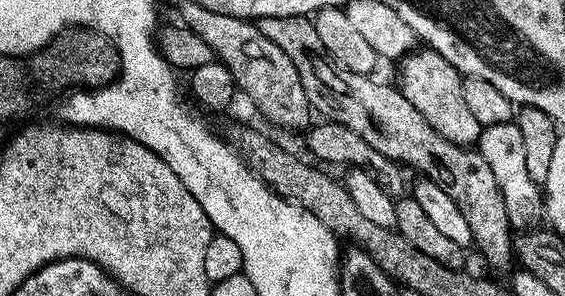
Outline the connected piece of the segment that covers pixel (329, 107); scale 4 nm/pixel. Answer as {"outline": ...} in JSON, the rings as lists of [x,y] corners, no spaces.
{"outline":[[[311,17],[262,18],[258,25],[266,40],[274,40],[274,44],[290,56],[294,68],[298,68],[298,76],[302,76],[302,88],[306,88],[313,111],[319,117],[321,114],[321,119],[350,128],[382,156],[399,164],[409,162],[420,176],[440,185],[450,200],[454,200],[462,216],[466,216],[475,249],[480,249],[481,256],[500,274],[507,275],[513,269],[514,231],[510,216],[506,216],[506,200],[502,188],[498,188],[494,171],[479,149],[450,144],[450,140],[438,136],[438,132],[430,128],[426,116],[422,116],[395,85],[375,82],[375,77],[355,74],[334,62],[325,52],[322,36],[318,36],[318,28]]]}

